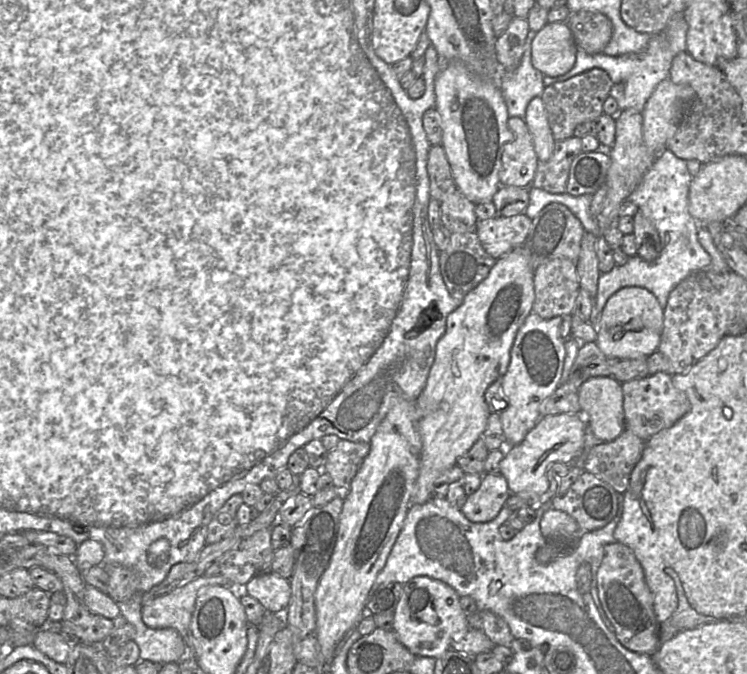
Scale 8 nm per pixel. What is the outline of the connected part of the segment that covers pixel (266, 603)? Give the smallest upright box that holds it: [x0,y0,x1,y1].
[245,571,291,612]

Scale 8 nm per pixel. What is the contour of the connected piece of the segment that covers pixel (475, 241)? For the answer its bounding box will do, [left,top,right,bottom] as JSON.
[439,231,496,303]

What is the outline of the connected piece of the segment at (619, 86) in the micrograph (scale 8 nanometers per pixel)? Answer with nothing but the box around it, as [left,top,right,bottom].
[543,14,688,113]

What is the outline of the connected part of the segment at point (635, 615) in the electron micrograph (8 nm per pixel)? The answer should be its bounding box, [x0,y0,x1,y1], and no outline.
[596,542,660,658]

